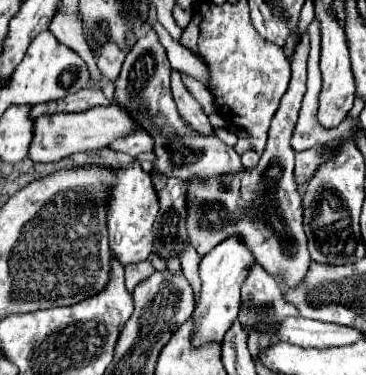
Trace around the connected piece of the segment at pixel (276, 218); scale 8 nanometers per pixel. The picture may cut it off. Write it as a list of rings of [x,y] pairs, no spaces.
[[[304,33],[298,49],[292,57],[292,79],[290,87],[280,101],[280,109],[272,119],[268,145],[260,157],[256,169],[238,173],[234,177],[210,177],[204,185],[190,185],[190,215],[186,225],[190,225],[190,243],[200,253],[206,255],[218,241],[224,241],[232,233],[242,235],[250,245],[258,263],[276,279],[284,279],[288,285],[296,285],[306,275],[310,265],[310,255],[306,249],[306,235],[302,229],[302,199],[294,185],[294,149],[290,145],[294,125],[298,119],[298,109],[306,93],[306,63],[310,55],[310,35]]]

